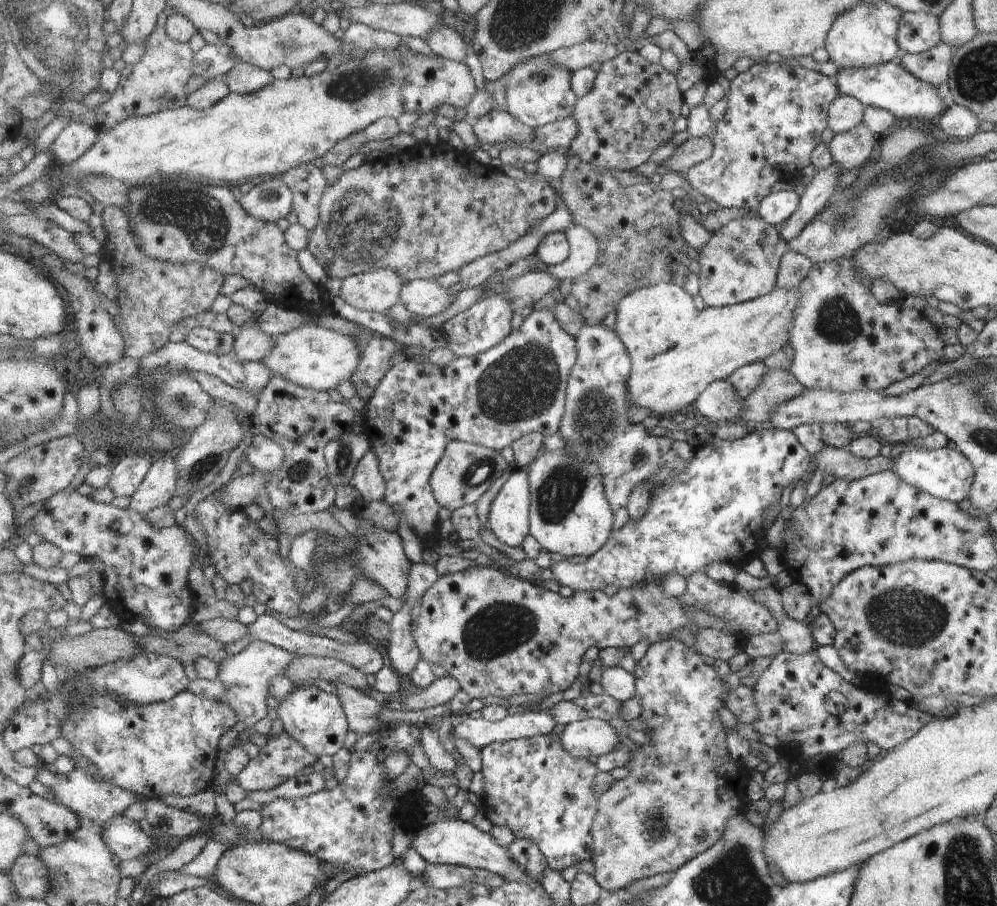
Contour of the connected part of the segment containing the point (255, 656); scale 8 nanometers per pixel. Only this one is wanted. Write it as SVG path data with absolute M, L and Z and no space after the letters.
M255 639L241 652L231 655L231 658L227 658L221 664L221 674L217 680L197 678L191 683L188 691L231 706L238 714L239 720L245 724L246 729L252 732L255 730L256 724L261 719L267 718L267 714L269 714L267 696L270 696L269 686L271 686L273 678L285 676L285 670L295 660L295 656L296 654L291 654L281 647L273 646L273 643Z

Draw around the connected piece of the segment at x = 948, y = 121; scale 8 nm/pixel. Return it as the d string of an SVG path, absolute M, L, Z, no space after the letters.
M949 102L943 114L937 116L939 128L948 134L950 139L968 139L980 130L978 118L975 118L967 108Z

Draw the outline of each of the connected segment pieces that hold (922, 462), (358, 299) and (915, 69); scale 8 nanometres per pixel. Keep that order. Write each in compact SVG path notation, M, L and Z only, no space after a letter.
M946 446L928 450L926 448L903 448L903 452L895 458L891 457L893 472L909 486L917 488L935 498L957 503L965 499L973 482L973 466L969 460L955 449Z
M379 268L346 278L337 294L357 310L383 313L400 304L405 285L405 280L395 270Z
M939 42L933 48L919 54L900 53L894 61L898 62L905 72L915 76L917 80L937 87L946 82L948 78L949 62L953 52L954 48Z

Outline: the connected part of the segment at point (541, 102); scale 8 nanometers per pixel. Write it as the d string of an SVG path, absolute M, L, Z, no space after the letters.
M549 55L517 64L502 80L507 88L508 112L534 129L571 117L578 101L577 93L572 87L572 78L572 72L551 64Z

